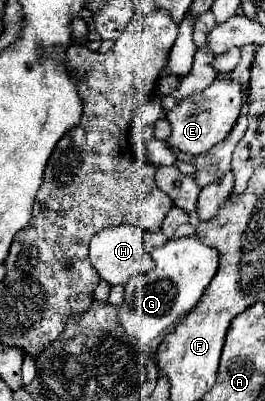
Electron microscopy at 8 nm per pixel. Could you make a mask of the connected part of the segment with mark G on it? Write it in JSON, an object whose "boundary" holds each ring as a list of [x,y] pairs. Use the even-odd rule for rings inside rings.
{"boundary":[[[178,238],[166,242],[162,248],[156,248],[154,262],[156,266],[150,272],[132,278],[124,286],[124,302],[120,304],[116,318],[124,332],[140,344],[150,344],[200,302],[206,286],[217,272],[218,251],[196,238]]]}

